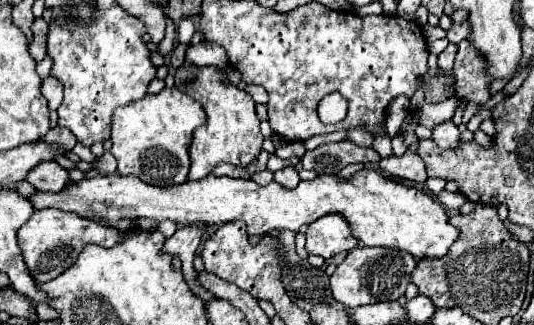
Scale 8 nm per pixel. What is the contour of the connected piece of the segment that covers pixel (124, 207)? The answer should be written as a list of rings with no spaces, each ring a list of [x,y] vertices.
[[[360,170],[356,174],[352,174],[350,178],[340,178],[336,174],[322,174],[316,176],[314,180],[300,180],[300,184],[292,190],[280,186],[278,182],[270,182],[268,186],[258,186],[252,180],[244,180],[244,178],[216,178],[216,176],[206,176],[202,180],[196,182],[184,182],[180,186],[168,186],[168,188],[156,188],[150,186],[142,180],[138,180],[136,176],[122,176],[122,174],[108,174],[108,176],[94,176],[94,178],[86,178],[78,184],[72,184],[68,188],[64,188],[58,194],[42,194],[36,192],[32,198],[32,206],[42,210],[42,208],[60,208],[60,210],[68,210],[74,212],[82,218],[94,218],[100,216],[106,222],[118,222],[120,218],[124,220],[136,220],[136,218],[152,218],[152,220],[172,220],[176,224],[226,224],[226,222],[234,222],[234,220],[244,220],[248,226],[248,234],[268,234],[270,230],[292,230],[298,232],[298,228],[302,224],[312,224],[314,220],[326,216],[326,214],[340,214],[346,218],[346,222],[350,224],[350,230],[354,234],[354,238],[362,244],[362,246],[384,246],[384,248],[396,248],[396,250],[406,250],[412,256],[416,256],[416,260],[420,260],[422,256],[430,256],[430,258],[438,258],[444,256],[450,248],[450,244],[456,240],[458,230],[454,226],[448,224],[448,214],[444,210],[444,206],[428,196],[426,192],[418,190],[418,188],[410,188],[404,186],[400,182],[394,182],[386,176],[382,176],[378,170]]]

